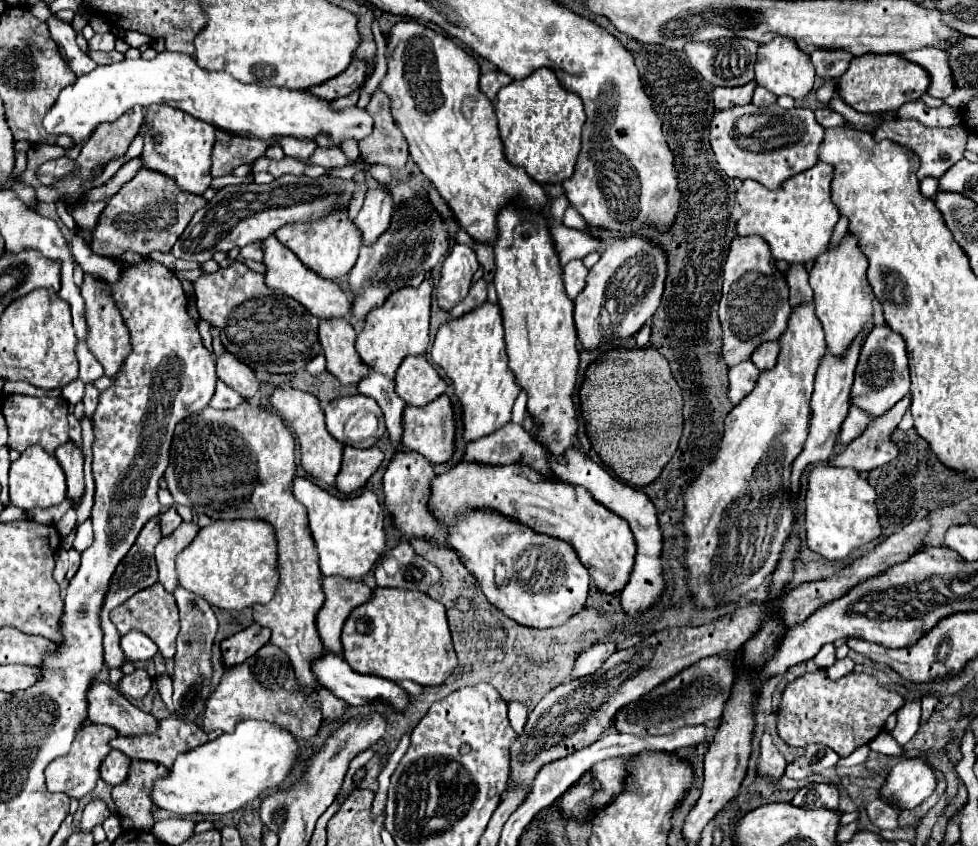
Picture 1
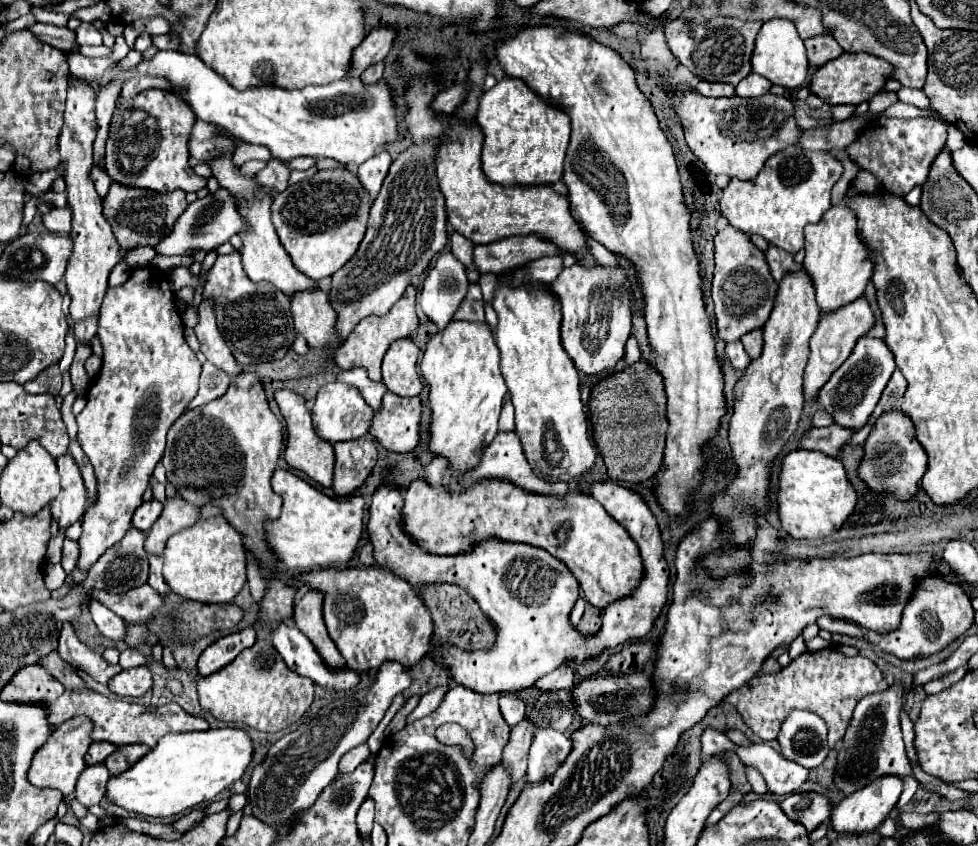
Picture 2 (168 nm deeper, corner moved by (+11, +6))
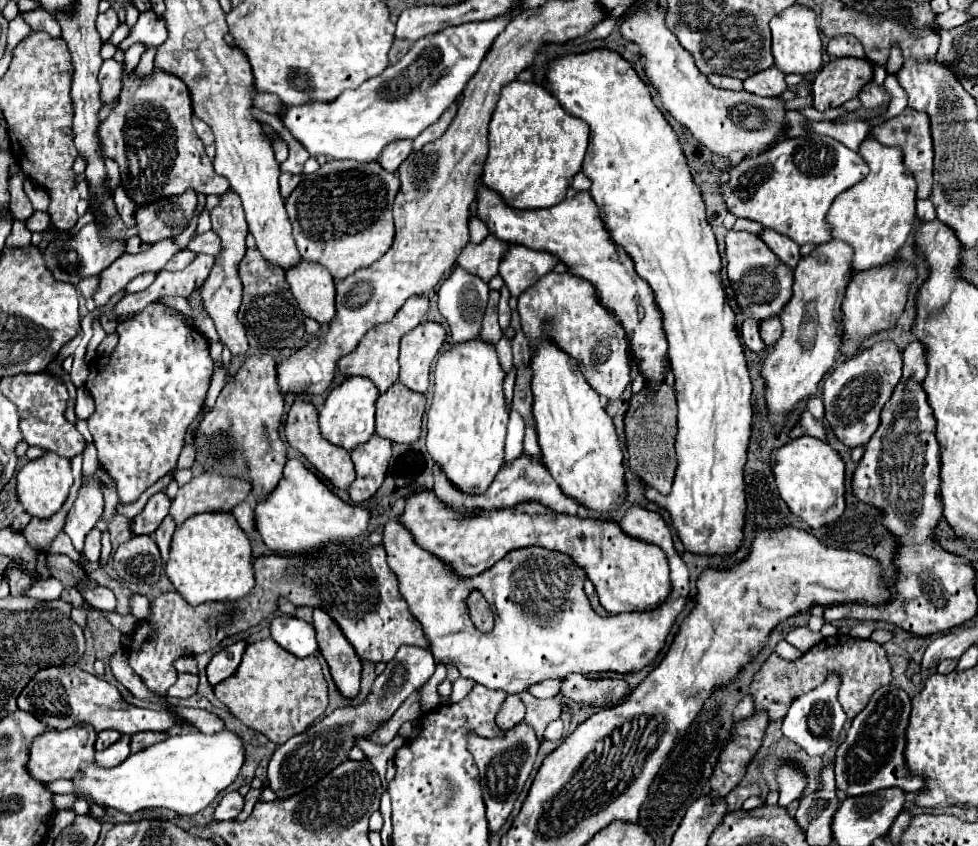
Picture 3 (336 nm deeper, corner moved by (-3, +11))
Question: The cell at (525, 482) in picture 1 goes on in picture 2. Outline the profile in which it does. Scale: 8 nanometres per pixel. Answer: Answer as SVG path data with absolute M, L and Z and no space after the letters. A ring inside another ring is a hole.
M416 479L404 491L402 523L412 541L432 555L460 555L486 539L546 549L574 573L586 601L598 609L632 595L644 577L640 549L626 529L616 525L592 495L576 489L570 489L564 499L556 499L532 495L508 481L492 479L466 493L448 493L432 489L424 479Z

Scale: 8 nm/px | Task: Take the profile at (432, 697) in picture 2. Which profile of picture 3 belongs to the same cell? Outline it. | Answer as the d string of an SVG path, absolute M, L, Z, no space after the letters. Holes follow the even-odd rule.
M458 678L454 684L452 684L452 692L450 692L450 698L448 698L448 704L452 704L452 702L460 702L468 692L470 692L470 688L474 686L476 682L472 682L472 680L466 680L466 678Z

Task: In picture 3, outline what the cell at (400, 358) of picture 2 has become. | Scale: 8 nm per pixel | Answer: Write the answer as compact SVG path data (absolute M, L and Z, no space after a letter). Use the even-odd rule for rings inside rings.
M422 322L400 342L400 382L414 390L426 392L430 384L430 362L438 354L446 330L436 322Z

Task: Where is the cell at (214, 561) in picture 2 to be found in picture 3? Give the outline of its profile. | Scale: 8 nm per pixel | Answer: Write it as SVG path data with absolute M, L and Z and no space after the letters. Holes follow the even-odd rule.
M230 512L192 516L174 532L166 574L188 604L238 600L254 588L250 540Z

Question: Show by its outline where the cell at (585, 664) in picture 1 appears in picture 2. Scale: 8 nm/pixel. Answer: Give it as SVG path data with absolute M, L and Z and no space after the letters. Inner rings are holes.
M560 665L556 671L550 675L544 675L540 681L536 681L534 689L540 691L560 691L560 689L570 689L574 681L574 671L568 665Z

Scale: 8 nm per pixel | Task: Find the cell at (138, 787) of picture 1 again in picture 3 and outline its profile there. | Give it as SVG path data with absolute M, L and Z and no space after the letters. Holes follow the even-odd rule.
M138 732L132 736L132 742L130 742L130 750L132 752L140 752L142 748L148 748L152 744L158 744L162 740L166 740L168 734L162 734L162 732Z

